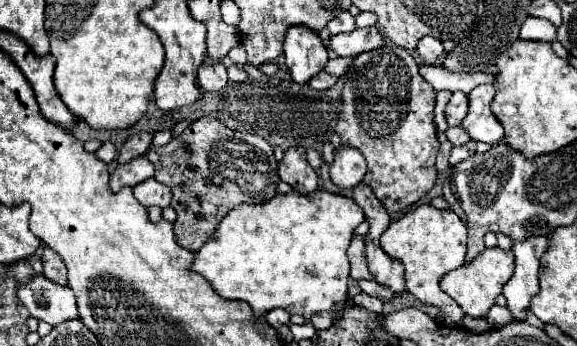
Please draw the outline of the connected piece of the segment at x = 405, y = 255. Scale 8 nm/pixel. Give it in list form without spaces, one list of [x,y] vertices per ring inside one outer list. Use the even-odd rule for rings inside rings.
[[[431,204],[417,206],[399,220],[391,222],[381,236],[381,248],[387,252],[387,256],[399,260],[405,266],[407,290],[423,304],[437,306],[447,326],[461,326],[465,314],[457,302],[447,298],[447,294],[439,288],[439,282],[443,274],[465,264],[465,242],[467,228],[461,218],[453,210],[437,210]]]

